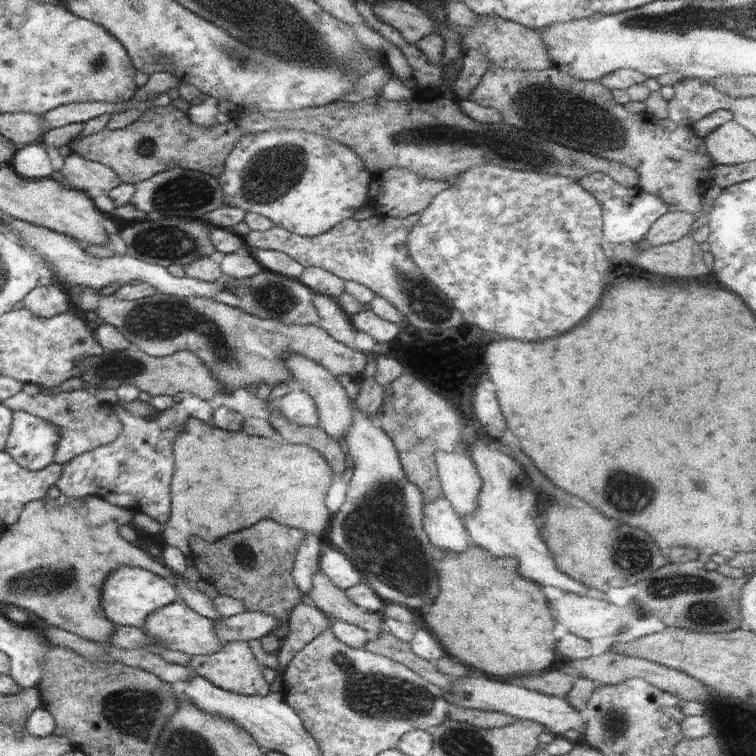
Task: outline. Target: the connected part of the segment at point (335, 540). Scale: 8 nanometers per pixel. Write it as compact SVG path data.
M350 398L349 400L350 404L352 404L352 420L347 426L343 437L348 443L348 454L350 454L350 456L346 456L346 466L352 467L353 475L348 483L348 492L346 492L344 504L342 504L340 510L338 510L338 514L330 520L330 542L333 544L332 547L338 548L338 550L346 555L346 558L354 564L357 571L362 575L363 582L368 583L373 588L373 591L385 601L386 604L398 603L415 611L418 610L418 608L422 608L424 604L432 604L434 598L438 596L438 570L440 570L440 564L438 564L438 560L434 557L436 548L431 544L428 535L423 529L423 492L418 489L416 485L413 485L412 482L406 480L405 472L402 472L402 464L400 464L400 458L398 458L396 447L392 440L390 440L390 437L384 432L384 429L378 424L377 416L370 416L369 414L362 412L356 405L354 405L355 400Z

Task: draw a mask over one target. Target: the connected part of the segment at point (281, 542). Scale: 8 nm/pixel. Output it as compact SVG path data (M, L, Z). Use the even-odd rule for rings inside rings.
M260 520L258 524L240 530L218 540L206 543L198 537L188 540L188 551L196 556L208 556L214 550L216 556L216 584L219 595L226 595L243 602L246 611L261 612L278 621L272 633L284 640L289 633L290 611L301 602L301 592L292 576L293 562L306 533L295 528L280 526L272 520Z

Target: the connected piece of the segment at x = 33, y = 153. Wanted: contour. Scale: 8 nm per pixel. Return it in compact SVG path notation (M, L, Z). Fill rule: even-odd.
M42 142L18 147L9 164L20 176L30 180L47 179L54 171L51 156Z

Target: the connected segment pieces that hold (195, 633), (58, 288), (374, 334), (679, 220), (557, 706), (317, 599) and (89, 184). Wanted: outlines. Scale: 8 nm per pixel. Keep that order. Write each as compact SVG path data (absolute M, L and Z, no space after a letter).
M174 601L169 605L157 608L147 616L141 628L151 639L163 645L164 649L180 650L186 654L211 655L221 649L222 642L217 637L213 620L202 616L189 607L184 601Z
M60 284L40 285L30 291L22 308L36 313L39 317L53 317L73 309L68 292Z
M366 308L350 317L351 323L360 335L371 336L375 342L392 344L392 339L400 332L400 328L374 314L370 308Z
M686 211L663 214L656 220L656 224L652 224L652 228L648 230L646 240L650 246L676 242L682 236L686 236L688 232L692 232L691 228L695 219L692 213Z
M470 676L454 684L454 690L449 692L454 697L456 705L467 709L484 711L500 711L517 719L529 720L545 726L548 732L560 735L566 730L577 730L582 734L585 724L584 714L578 712L564 697L530 692L527 688L512 686L506 682L498 682L486 676Z
M321 570L313 576L313 587L309 595L316 607L331 620L359 626L373 637L378 637L386 630L382 614L371 613L356 606L345 591L336 587Z
M74 149L65 158L60 172L70 180L74 188L79 188L81 191L98 188L107 193L122 183L116 171L107 164L102 165L96 161L83 159Z

